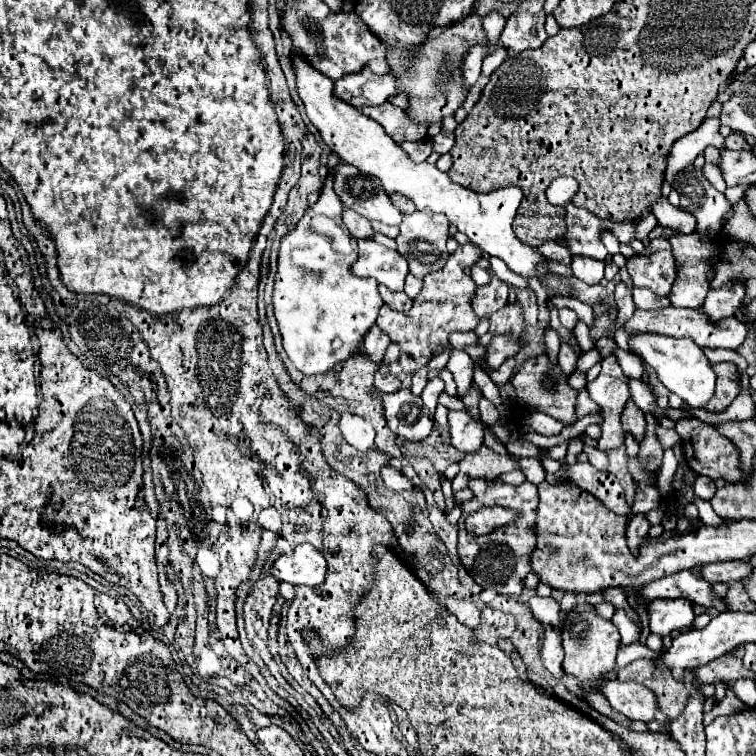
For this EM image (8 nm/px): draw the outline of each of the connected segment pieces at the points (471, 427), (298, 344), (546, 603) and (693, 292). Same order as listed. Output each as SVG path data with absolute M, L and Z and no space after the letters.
M451 411L448 413L451 425L451 441L461 451L475 451L477 443L483 443L483 425L475 423L465 411Z
M329 173L319 201L307 209L295 229L281 237L273 307L287 357L303 375L325 373L353 357L383 305L377 283L355 277L349 271L349 265L357 259L357 239L343 231L343 209L341 199L333 191L333 173Z
M531 597L529 599L529 609L535 617L545 627L561 627L559 619L559 603L553 597Z
M673 235L667 237L671 243L673 257L679 265L677 281L673 283L673 289L669 293L669 301L673 307L685 307L685 309L701 309L701 303L705 301L705 295L709 291L709 281L713 279L713 255L715 247L721 247L721 239L717 237L707 237L707 235Z

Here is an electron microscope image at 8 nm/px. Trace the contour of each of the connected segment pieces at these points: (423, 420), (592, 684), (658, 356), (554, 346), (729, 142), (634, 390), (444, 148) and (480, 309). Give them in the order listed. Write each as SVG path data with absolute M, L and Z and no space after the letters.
M399 389L395 393L383 395L383 409L389 429L407 441L425 439L433 425L429 421L427 409L419 397L413 397L409 389Z
M585 605L581 611L573 609L567 615L567 619L563 621L563 627L561 627L561 635L563 635L563 649L565 649L563 671L567 675L577 677L581 681L581 689L585 689L585 691L599 689L597 681L601 681L601 675L605 671L615 669L615 655L617 655L619 641L621 641L617 627L611 621L601 619L595 613L593 605Z
M635 335L629 339L629 345L647 365L651 365L657 371L661 383L671 393L679 395L693 409L705 409L705 403L709 403L709 399L713 397L717 375L713 371L713 363L691 339L685 337L675 339L663 335Z
M552 327L546 330L545 334L547 355L549 355L550 365L557 364L557 355L560 350L560 339L557 331Z
M731 133L729 137L725 137L725 147L729 147L729 149L739 149L739 151L751 151L753 147L741 137L741 135L737 135L737 133Z
M629 379L629 391L631 391L631 399L635 401L637 407L641 407L641 411L649 411L653 407L651 405L651 391L641 381Z
M439 133L437 137L433 137L433 149L437 153L447 155L451 147L453 147L453 133Z
M493 277L487 287L479 287L477 293L473 295L473 311L475 311L477 319L491 317L495 311L505 307L507 293L509 293L509 285L499 281L497 277Z

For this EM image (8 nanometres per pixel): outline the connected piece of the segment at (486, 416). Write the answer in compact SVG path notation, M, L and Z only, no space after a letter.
M485 397L479 399L479 411L481 411L483 423L487 423L487 425L493 425L497 419L501 419L499 411L495 409L495 405L489 399L485 399Z

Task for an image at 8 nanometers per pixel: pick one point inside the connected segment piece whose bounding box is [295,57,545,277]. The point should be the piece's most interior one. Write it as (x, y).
(486, 218)

